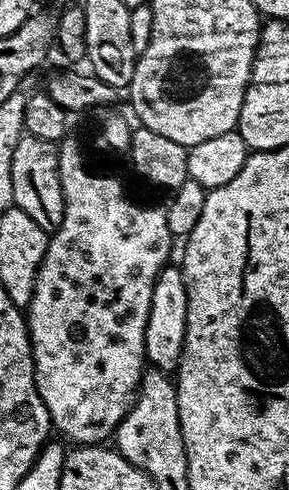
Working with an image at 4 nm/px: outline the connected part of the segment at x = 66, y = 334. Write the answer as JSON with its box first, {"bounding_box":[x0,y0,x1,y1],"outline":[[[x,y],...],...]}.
{"bounding_box":[27,135,175,445],"outline":[[[70,135],[60,145],[57,165],[59,166],[59,182],[63,190],[63,222],[56,232],[52,233],[47,246],[47,254],[43,254],[43,262],[37,265],[37,281],[33,297],[27,309],[27,323],[29,325],[29,341],[33,347],[33,373],[35,374],[35,386],[39,398],[43,398],[43,406],[47,406],[50,425],[57,428],[66,436],[66,441],[74,445],[83,444],[105,444],[114,435],[115,429],[123,422],[123,418],[129,413],[129,408],[137,396],[137,387],[141,384],[141,374],[146,371],[147,363],[144,352],[144,331],[147,328],[147,318],[151,311],[152,288],[155,286],[159,274],[170,263],[169,255],[173,252],[175,237],[171,230],[167,230],[167,214],[164,207],[144,208],[136,204],[131,197],[125,193],[125,188],[113,176],[92,168],[85,161],[85,152],[93,156],[97,148],[88,144],[79,137]]]}

